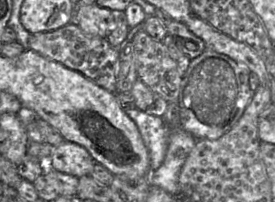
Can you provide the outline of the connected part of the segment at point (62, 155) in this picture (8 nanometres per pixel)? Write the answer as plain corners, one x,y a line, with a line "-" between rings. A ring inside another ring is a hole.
64,140
52,148
47,163
53,170
79,178
91,175
96,162
83,146

